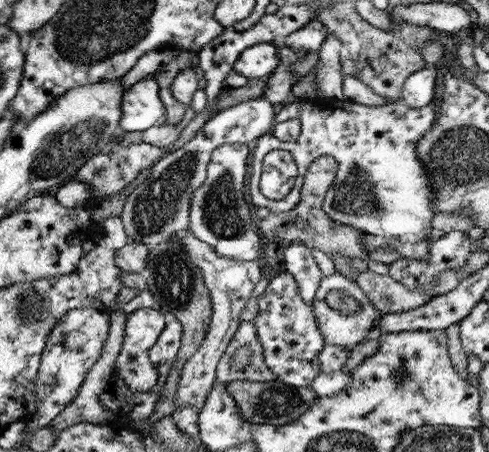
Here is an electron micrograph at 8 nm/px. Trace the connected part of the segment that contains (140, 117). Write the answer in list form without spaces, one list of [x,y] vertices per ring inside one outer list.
[[[153,77],[142,79],[126,92],[122,110],[120,128],[127,133],[166,124],[166,106],[159,98],[159,86]]]

